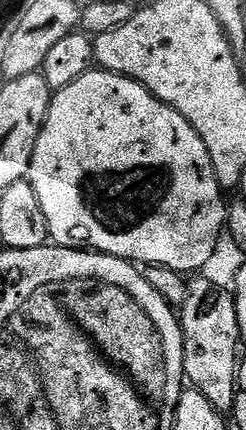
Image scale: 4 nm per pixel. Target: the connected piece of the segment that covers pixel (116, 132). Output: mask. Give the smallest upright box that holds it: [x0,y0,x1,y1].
[27,69,227,273]

